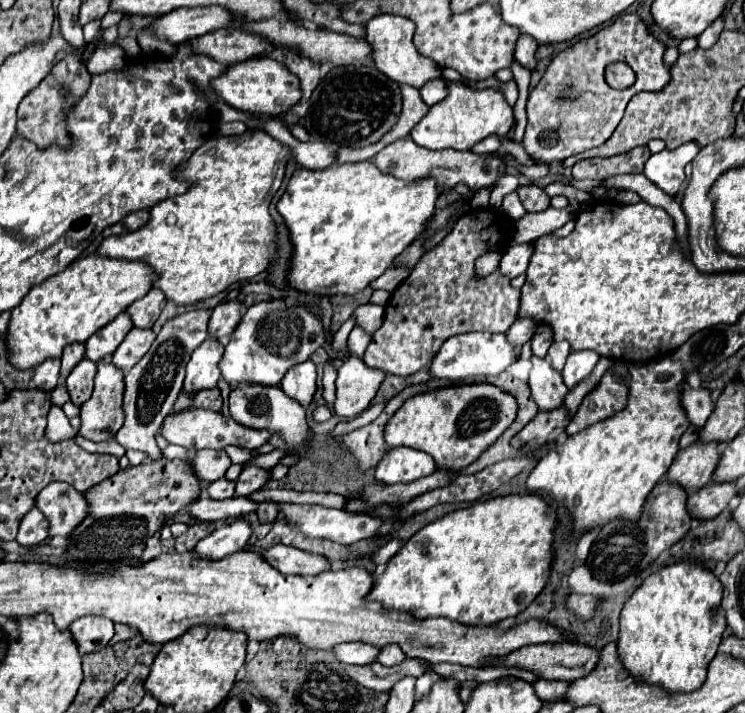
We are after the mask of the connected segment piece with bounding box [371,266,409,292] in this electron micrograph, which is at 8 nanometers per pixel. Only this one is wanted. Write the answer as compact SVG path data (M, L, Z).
M401 266L401 268L389 268L389 270L385 270L385 274L381 274L377 280L375 280L375 284L371 284L371 288L373 290L377 290L377 288L381 288L381 290L387 290L387 292L393 292L405 278L407 278L407 270Z

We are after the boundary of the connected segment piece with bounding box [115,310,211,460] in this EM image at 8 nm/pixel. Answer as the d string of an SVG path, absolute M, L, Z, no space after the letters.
M191 310L167 320L149 352L125 376L125 402L123 402L125 422L115 436L123 448L141 450L147 454L149 460L163 458L163 452L155 444L155 434L159 432L163 416L167 416L167 412L173 410L173 404L183 388L185 366L191 352L207 338L209 316L211 316L209 310Z

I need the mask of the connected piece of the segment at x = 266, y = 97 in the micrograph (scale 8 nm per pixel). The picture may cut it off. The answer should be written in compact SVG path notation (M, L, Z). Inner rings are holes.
M255 56L251 60L227 66L223 76L217 76L211 80L211 90L225 104L243 112L263 114L263 116L281 116L291 106L295 106L301 98L299 78L293 76L281 62L267 56Z

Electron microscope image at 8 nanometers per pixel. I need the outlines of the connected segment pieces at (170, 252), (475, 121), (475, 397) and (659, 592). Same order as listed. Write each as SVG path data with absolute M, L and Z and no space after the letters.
M245 132L241 136L217 136L199 146L191 158L177 166L189 188L185 194L171 196L151 206L151 218L139 230L109 236L95 250L97 256L139 260L151 266L157 280L153 288L163 290L165 300L177 306L191 306L199 300L223 292L227 286L249 280L263 272L275 256L275 226L269 216L269 204L279 190L285 176L285 162L289 150L273 140L267 132Z
M445 80L447 82L447 98L439 104L431 106L429 114L411 130L411 138L415 144L429 150L471 150L477 142L487 138L489 134L505 136L513 126L513 108L507 104L505 96L497 88L471 88L463 80Z
M463 384L429 390L403 402L385 426L389 448L407 446L433 456L439 470L463 472L485 452L515 420L517 402L493 384Z
M679 562L645 578L645 582L625 602L621 612L617 652L619 660L623 662L623 668L635 680L639 682L645 680L645 684L661 686L671 694L699 690L699 686L703 686L703 680L707 676L707 666L717 654L717 646L721 644L721 636L727 628L721 610L721 596L723 596L721 582L699 564Z

